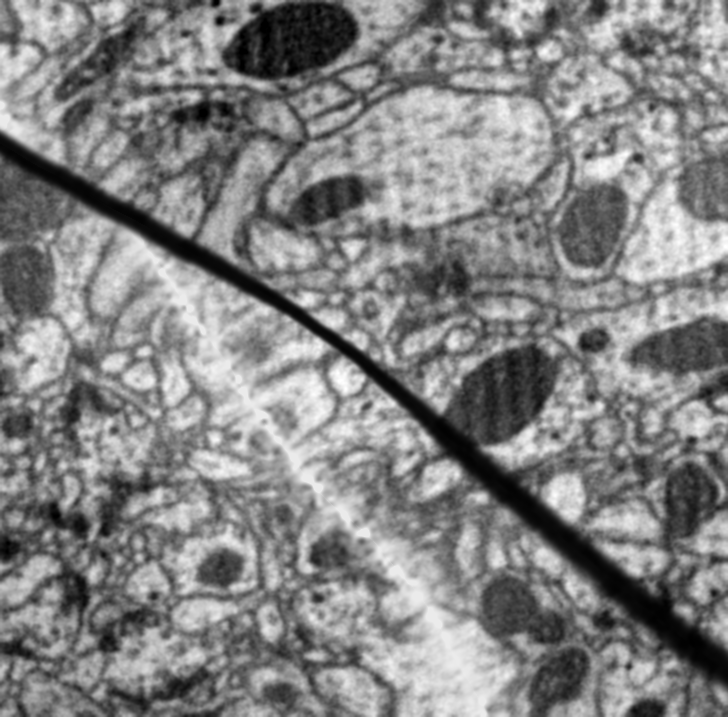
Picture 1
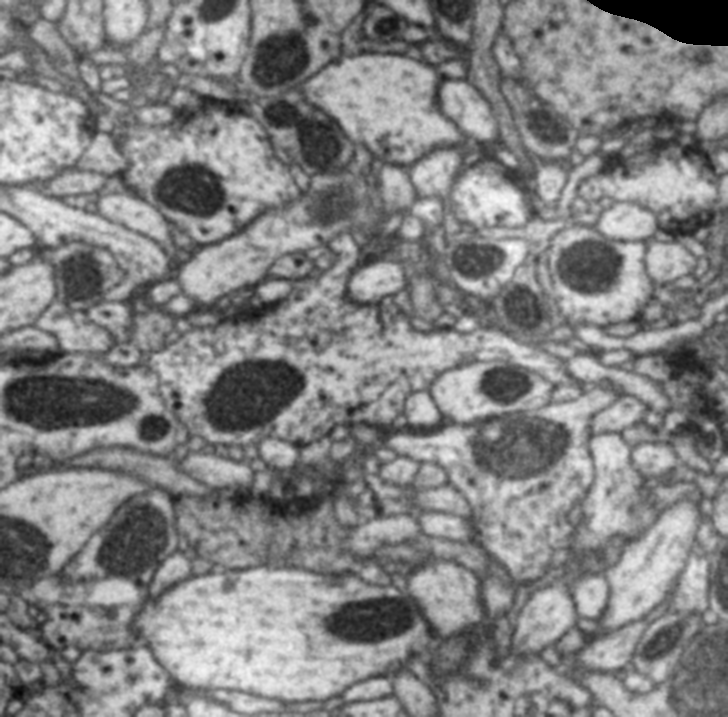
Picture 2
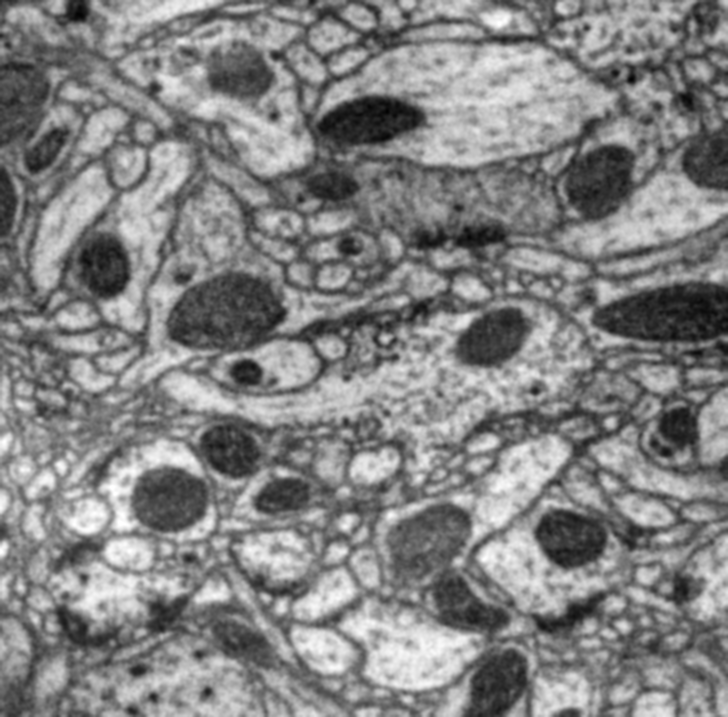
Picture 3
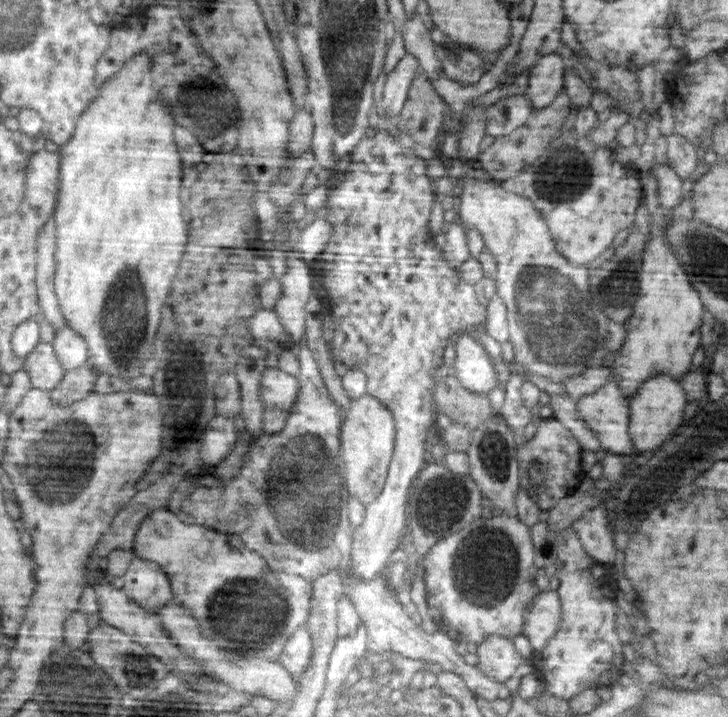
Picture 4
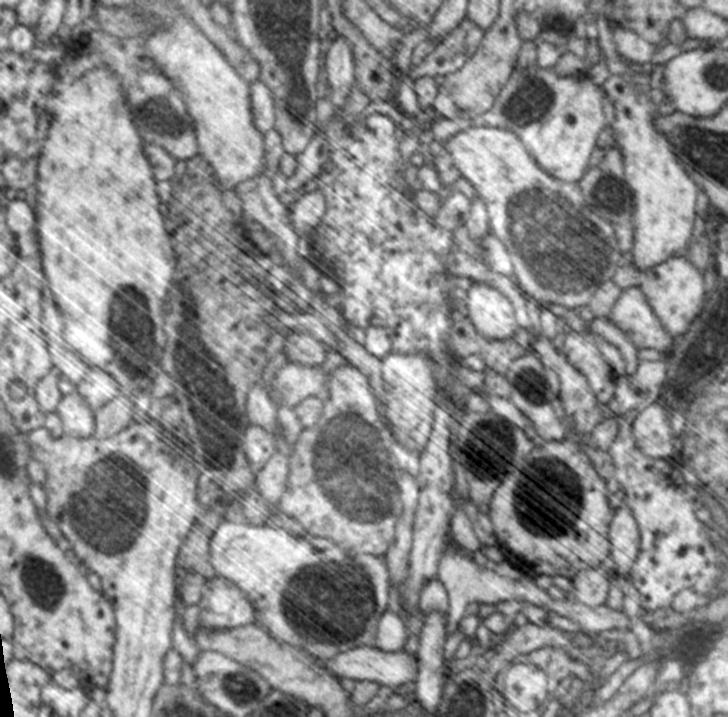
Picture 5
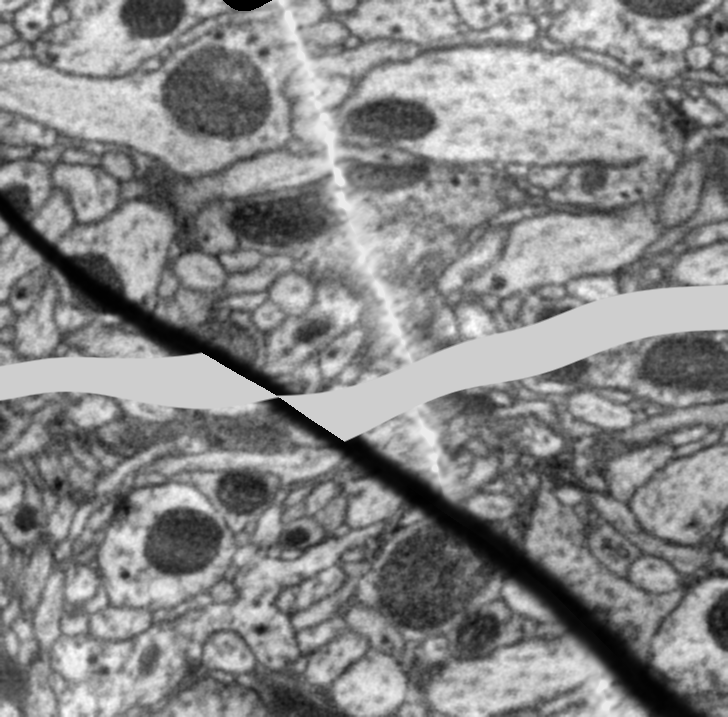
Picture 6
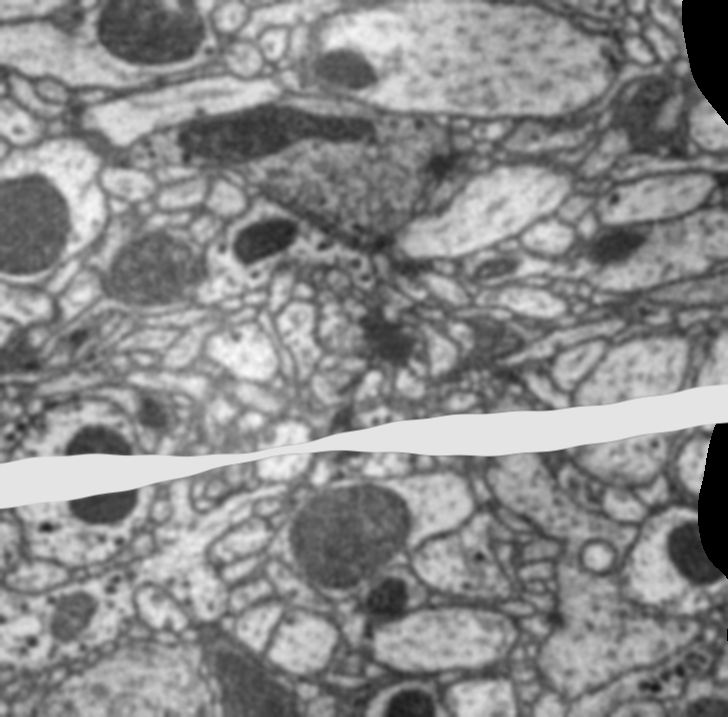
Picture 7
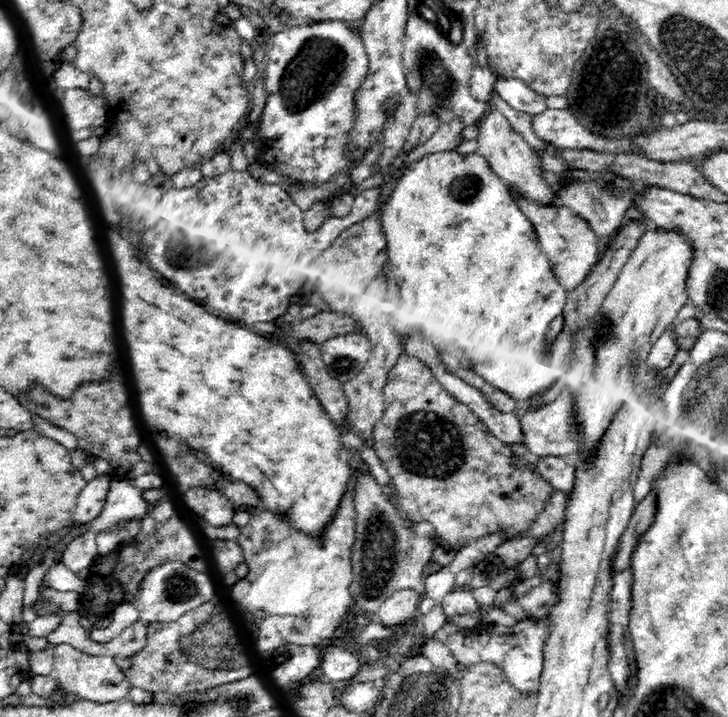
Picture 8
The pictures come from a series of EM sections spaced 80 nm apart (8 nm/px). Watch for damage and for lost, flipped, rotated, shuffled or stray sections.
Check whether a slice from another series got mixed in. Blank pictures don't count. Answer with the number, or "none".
8

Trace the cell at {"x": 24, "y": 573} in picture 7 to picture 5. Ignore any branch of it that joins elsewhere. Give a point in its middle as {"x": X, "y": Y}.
{"x": 624, "y": 537}

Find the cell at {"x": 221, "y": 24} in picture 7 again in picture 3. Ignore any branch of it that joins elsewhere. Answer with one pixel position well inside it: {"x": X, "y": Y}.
{"x": 328, "y": 36}

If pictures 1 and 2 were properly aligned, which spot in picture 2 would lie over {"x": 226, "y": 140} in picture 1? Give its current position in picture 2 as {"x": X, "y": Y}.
{"x": 472, "y": 696}

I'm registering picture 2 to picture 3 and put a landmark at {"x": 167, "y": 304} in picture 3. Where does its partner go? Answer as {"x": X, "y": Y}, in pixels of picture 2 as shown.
{"x": 574, "y": 461}

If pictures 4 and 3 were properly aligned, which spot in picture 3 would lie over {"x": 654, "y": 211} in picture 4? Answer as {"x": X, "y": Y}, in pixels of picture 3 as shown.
{"x": 537, "y": 634}

